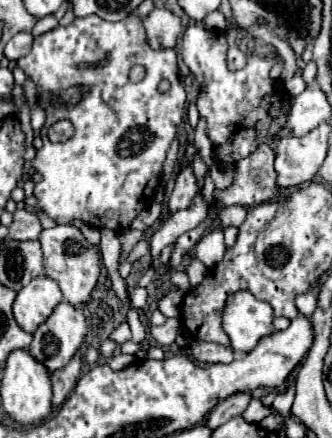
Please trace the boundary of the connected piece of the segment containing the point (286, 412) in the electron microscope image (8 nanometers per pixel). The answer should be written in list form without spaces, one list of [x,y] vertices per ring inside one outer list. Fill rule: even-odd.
[[[291,386],[286,392],[276,396],[273,402],[273,408],[281,415],[283,419],[291,417],[291,407],[295,398],[295,386]]]

